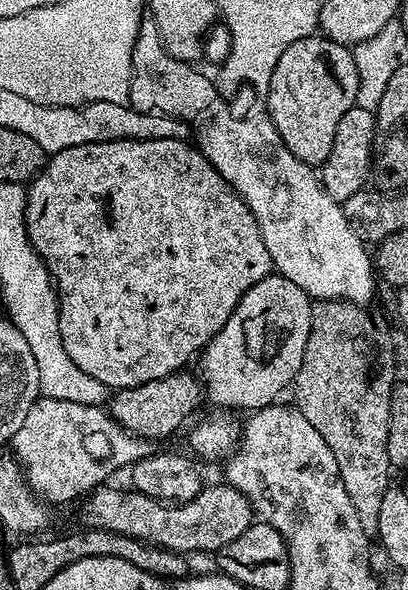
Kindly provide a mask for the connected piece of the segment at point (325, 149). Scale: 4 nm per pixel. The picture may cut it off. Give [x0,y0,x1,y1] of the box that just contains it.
[264,33,357,168]

